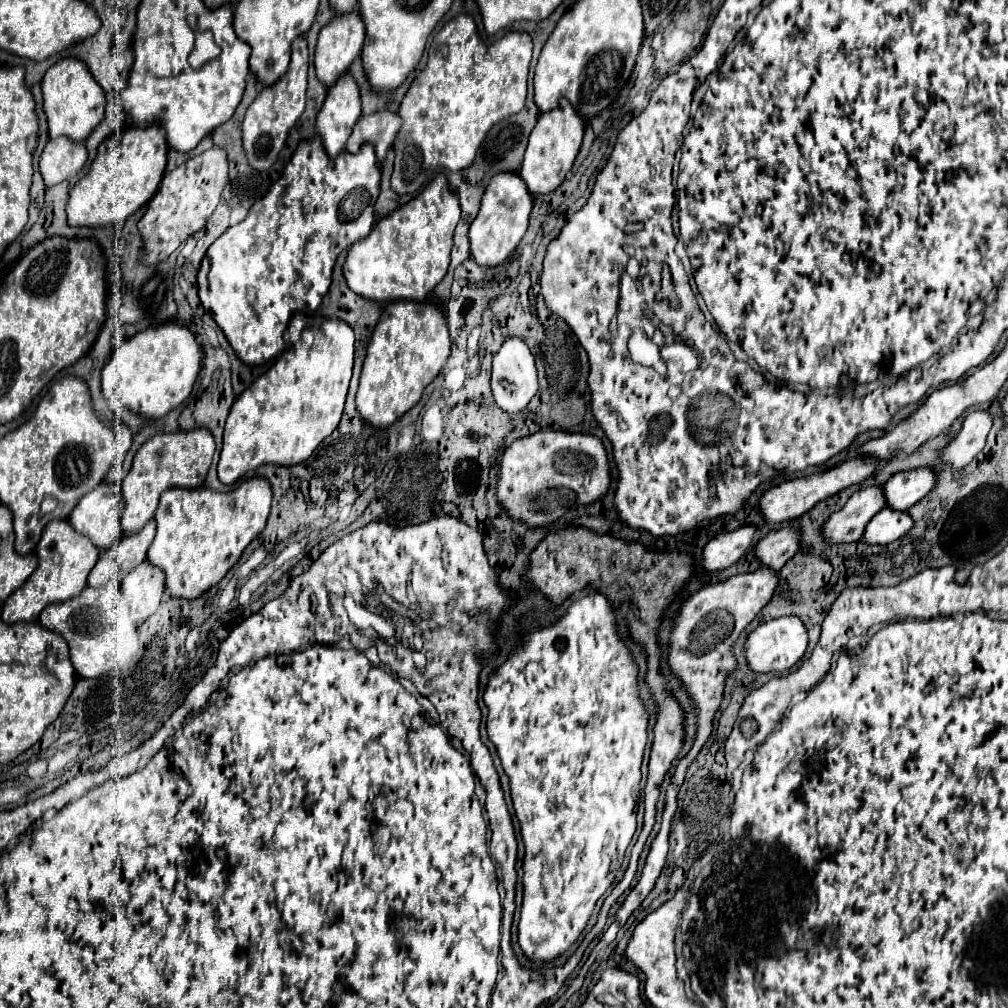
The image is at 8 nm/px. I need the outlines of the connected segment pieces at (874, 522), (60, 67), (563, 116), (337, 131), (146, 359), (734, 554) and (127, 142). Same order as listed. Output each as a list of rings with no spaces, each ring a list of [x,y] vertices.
[[[886,507],[870,519],[870,523],[864,531],[864,541],[888,545],[888,543],[904,537],[912,527],[914,527],[914,519],[906,511],[894,511],[890,507]]]
[[[62,59],[52,65],[42,79],[44,93],[44,113],[48,121],[48,137],[68,137],[70,141],[82,143],[98,127],[104,117],[104,89],[90,77],[88,67],[80,59]]]
[[[560,101],[560,105],[556,109],[542,113],[538,117],[538,123],[530,133],[524,163],[520,167],[520,177],[524,179],[524,183],[532,195],[546,195],[560,187],[560,183],[566,179],[566,175],[572,169],[572,163],[580,151],[582,135],[584,135],[584,121],[578,117],[578,113],[574,111],[574,107],[568,101]]]
[[[344,73],[326,95],[326,101],[316,117],[316,133],[322,139],[326,153],[334,159],[344,151],[354,123],[360,117],[360,91],[350,73]]]
[[[176,323],[148,327],[114,349],[102,369],[102,395],[116,415],[132,411],[144,417],[164,417],[190,395],[200,367],[202,349],[188,327]]]
[[[744,525],[736,531],[728,531],[712,539],[704,549],[704,569],[706,571],[720,571],[734,565],[752,545],[756,527]]]
[[[162,125],[132,127],[122,132],[120,141],[106,139],[98,147],[98,155],[88,171],[74,189],[70,191],[66,215],[70,227],[108,227],[126,221],[144,203],[148,203],[164,177],[168,143]]]

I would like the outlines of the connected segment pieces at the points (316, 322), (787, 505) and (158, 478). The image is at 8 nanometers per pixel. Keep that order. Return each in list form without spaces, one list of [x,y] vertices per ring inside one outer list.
[[[294,313],[286,331],[286,349],[276,363],[242,391],[224,429],[218,479],[234,483],[262,465],[298,465],[338,427],[352,377],[354,331],[338,319]]]
[[[842,461],[842,463],[838,463],[830,469],[812,473],[808,477],[800,477],[800,479],[794,479],[794,481],[784,481],[780,485],[774,485],[774,487],[770,487],[770,491],[764,493],[764,497],[760,501],[764,521],[770,523],[770,525],[780,525],[784,521],[798,519],[808,509],[812,509],[818,501],[828,499],[828,497],[836,495],[838,491],[842,491],[842,489],[846,489],[854,483],[862,483],[874,471],[876,471],[876,465],[870,465],[870,461]]]
[[[208,429],[164,433],[148,439],[138,449],[132,469],[122,479],[122,493],[126,499],[126,509],[122,513],[124,533],[132,535],[140,531],[150,519],[154,519],[162,491],[172,487],[180,487],[180,489],[202,487],[208,467],[212,463],[212,455],[214,455],[214,437]]]

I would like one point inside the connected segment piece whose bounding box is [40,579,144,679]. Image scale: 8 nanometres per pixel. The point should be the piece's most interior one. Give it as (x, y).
(100, 628)

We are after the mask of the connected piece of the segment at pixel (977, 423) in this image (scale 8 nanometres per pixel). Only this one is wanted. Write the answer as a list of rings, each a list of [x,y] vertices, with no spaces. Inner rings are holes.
[[[990,409],[968,413],[962,431],[944,449],[944,455],[938,461],[938,467],[952,465],[956,469],[962,469],[966,463],[970,463],[984,449],[984,443],[986,443],[988,431],[992,429],[992,423],[994,423],[994,415],[990,413]]]

